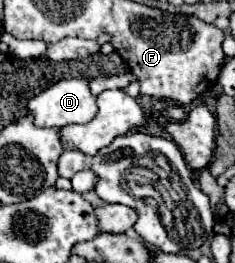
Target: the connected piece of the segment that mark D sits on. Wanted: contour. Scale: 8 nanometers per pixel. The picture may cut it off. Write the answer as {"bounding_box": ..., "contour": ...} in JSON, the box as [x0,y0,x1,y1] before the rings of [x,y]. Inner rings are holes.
{"bounding_box":[26,79,96,127],"contour":[[[62,79],[34,95],[26,103],[36,127],[64,127],[88,123],[96,115],[96,99],[88,91],[86,79]]]}

